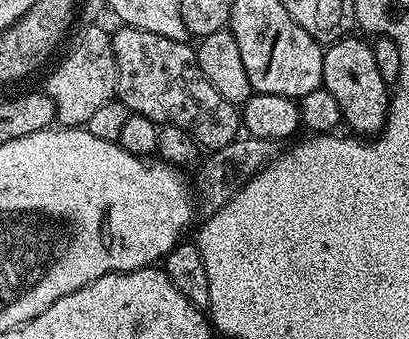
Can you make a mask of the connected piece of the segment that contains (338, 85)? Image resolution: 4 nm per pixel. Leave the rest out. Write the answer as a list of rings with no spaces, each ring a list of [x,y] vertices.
[[[347,37],[329,44],[322,52],[322,86],[336,97],[340,104],[342,123],[350,126],[355,136],[373,137],[381,131],[390,112],[391,92],[388,84],[376,69],[376,57],[372,57],[372,46],[362,39]]]

